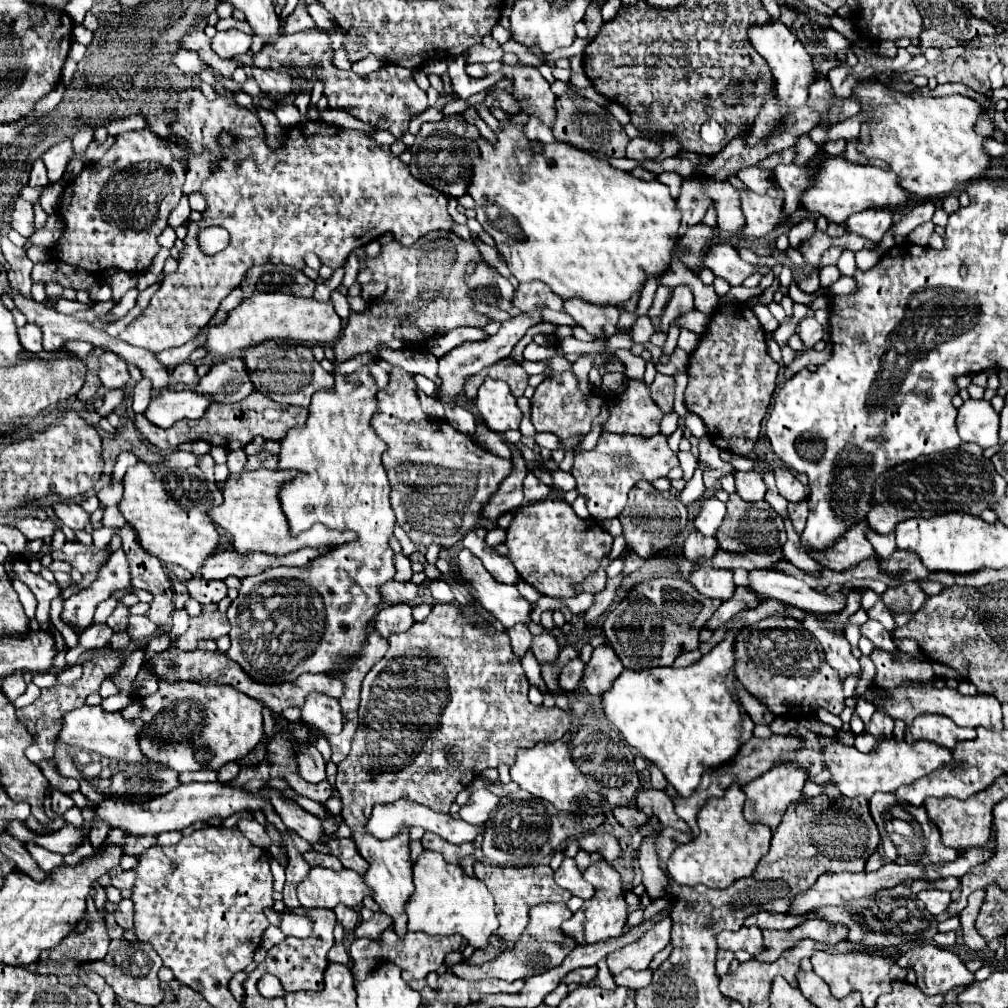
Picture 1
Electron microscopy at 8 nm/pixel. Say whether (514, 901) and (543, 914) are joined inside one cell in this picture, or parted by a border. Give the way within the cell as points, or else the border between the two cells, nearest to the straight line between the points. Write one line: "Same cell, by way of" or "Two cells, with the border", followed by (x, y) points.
Two cells, with the border (514, 945), (529, 923), (529, 910), (533, 906), (538, 906), (543, 902), (564, 902), (566, 904)

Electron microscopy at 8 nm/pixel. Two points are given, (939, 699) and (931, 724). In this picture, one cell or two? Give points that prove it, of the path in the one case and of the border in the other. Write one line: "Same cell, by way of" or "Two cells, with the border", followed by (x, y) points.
Two cells, with the border (906, 725), (912, 724), (918, 715), (938, 714), (950, 718), (951, 722), (956, 723), (958, 727), (976, 729)

